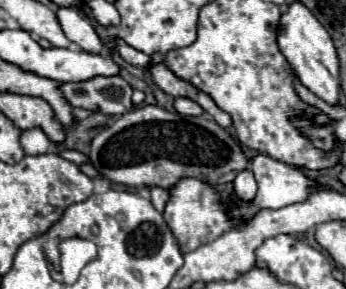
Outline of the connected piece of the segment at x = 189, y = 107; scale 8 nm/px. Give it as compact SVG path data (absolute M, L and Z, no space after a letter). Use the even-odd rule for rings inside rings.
M178 97L174 101L174 109L180 113L180 115L202 115L202 107L198 103L194 103L192 99L186 99L186 97Z

